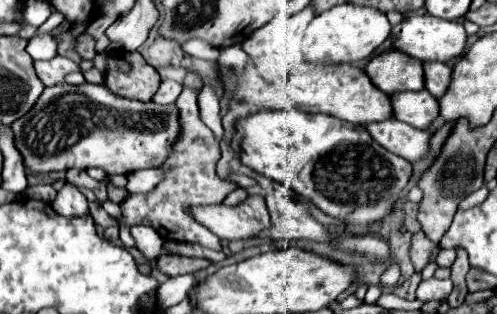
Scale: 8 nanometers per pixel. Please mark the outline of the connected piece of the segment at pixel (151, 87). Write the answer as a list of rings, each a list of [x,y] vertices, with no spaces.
[[[126,51],[126,53],[122,53],[122,57],[126,57],[130,61],[132,69],[128,73],[116,73],[116,71],[106,73],[106,83],[104,85],[120,97],[150,101],[160,87],[160,75],[136,51],[134,53]]]

